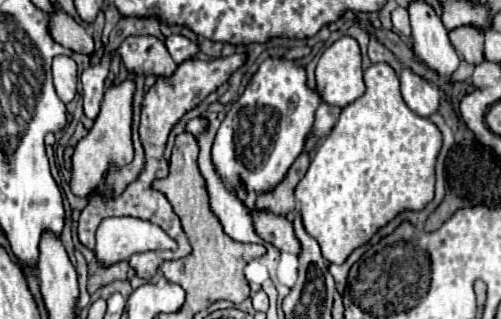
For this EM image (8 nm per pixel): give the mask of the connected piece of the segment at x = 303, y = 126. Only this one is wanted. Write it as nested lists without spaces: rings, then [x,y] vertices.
[[[268,57],[260,63],[258,71],[252,75],[250,83],[246,85],[240,99],[232,105],[232,109],[226,113],[212,147],[212,159],[216,171],[222,175],[224,183],[242,197],[242,193],[262,193],[270,191],[274,185],[282,181],[288,167],[294,163],[294,159],[304,151],[304,141],[314,125],[314,113],[320,105],[320,95],[312,93],[306,87],[306,69],[296,65],[294,61],[280,59],[280,57]]]

